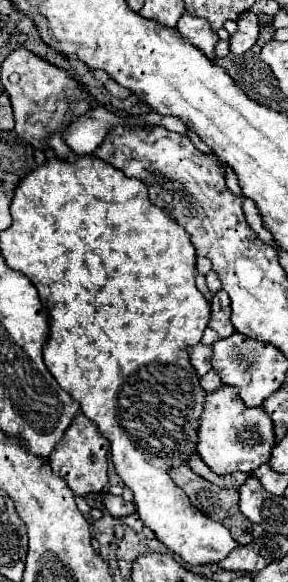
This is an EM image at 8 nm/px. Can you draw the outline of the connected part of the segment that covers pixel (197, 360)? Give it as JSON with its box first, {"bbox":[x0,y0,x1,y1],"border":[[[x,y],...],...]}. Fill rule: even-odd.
{"bbox":[190,343,212,377],"border":[[[198,343],[190,349],[190,363],[194,365],[194,369],[198,371],[200,377],[204,377],[212,369],[210,355],[212,355],[212,347],[204,345],[204,343]]]}

